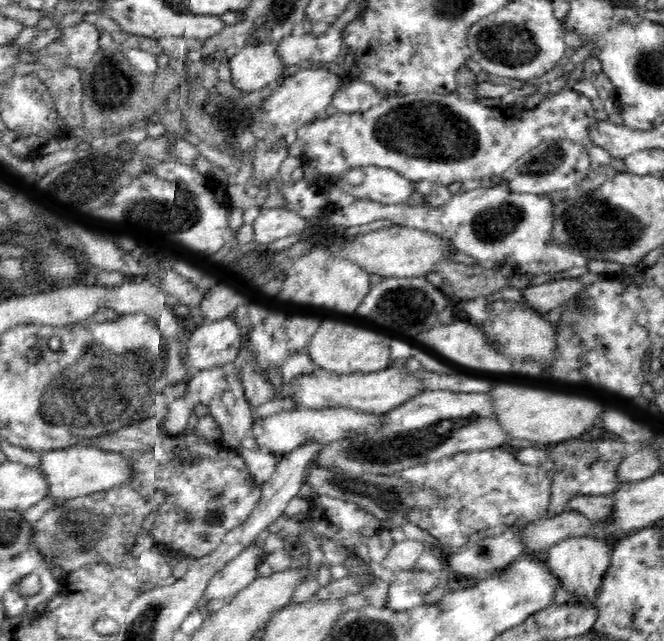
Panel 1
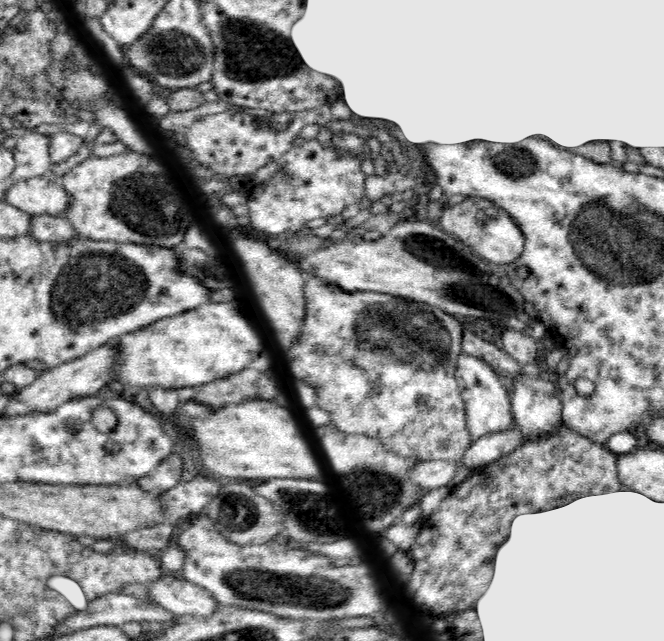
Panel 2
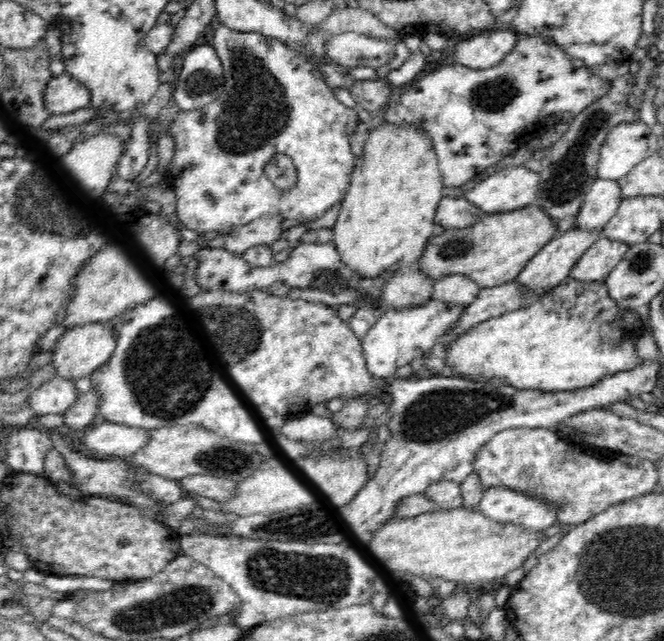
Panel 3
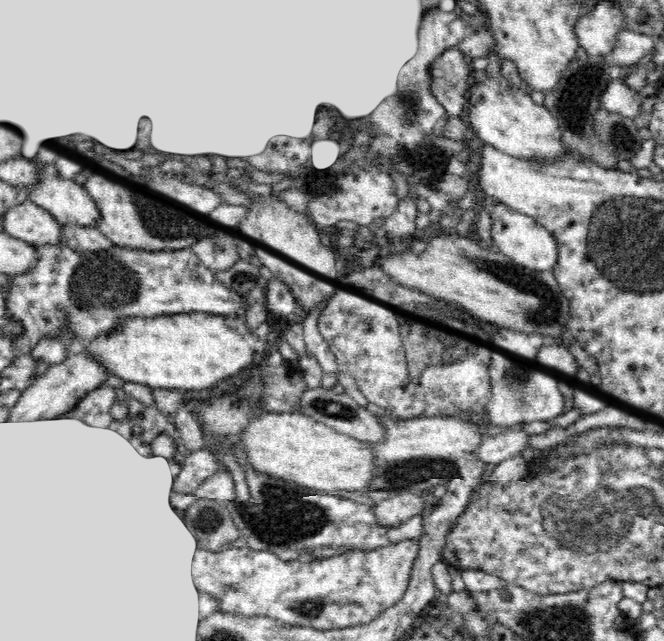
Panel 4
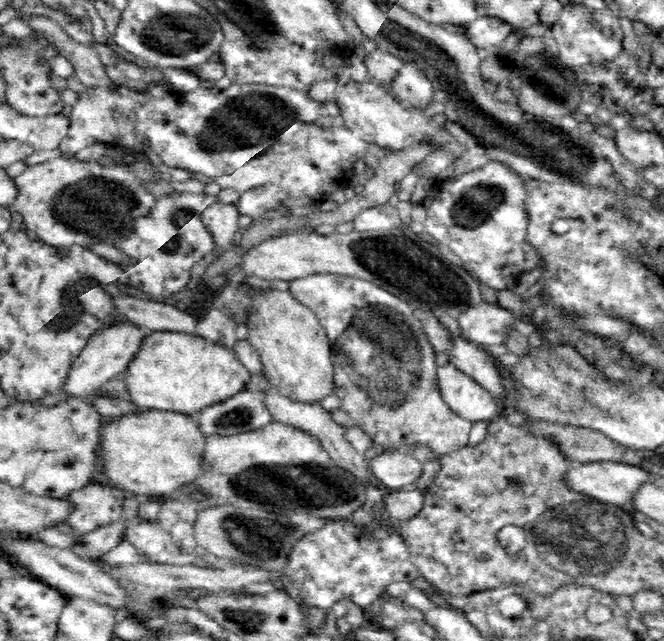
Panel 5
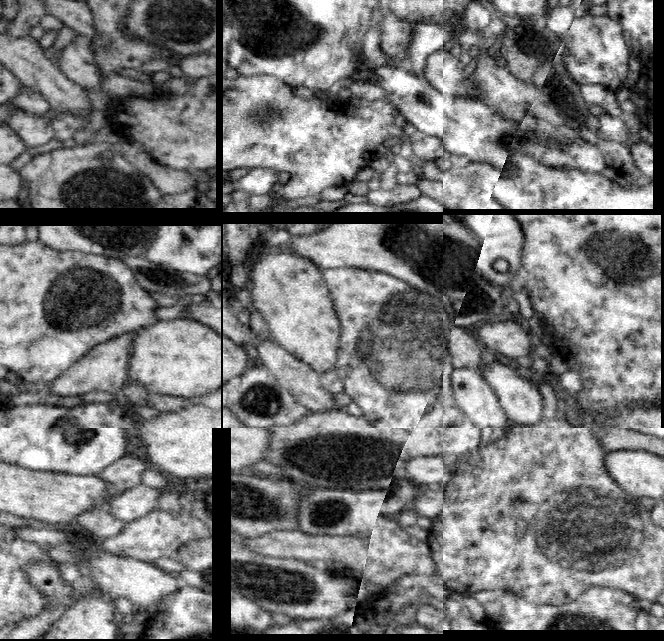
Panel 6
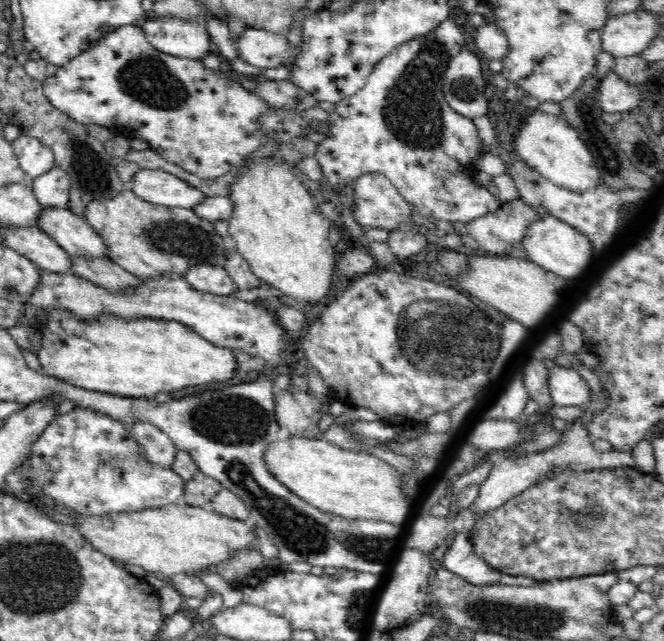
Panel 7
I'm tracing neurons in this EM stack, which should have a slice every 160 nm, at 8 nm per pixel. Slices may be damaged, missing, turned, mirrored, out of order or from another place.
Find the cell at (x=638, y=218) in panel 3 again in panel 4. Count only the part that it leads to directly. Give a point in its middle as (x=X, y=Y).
(x=19, y=172)

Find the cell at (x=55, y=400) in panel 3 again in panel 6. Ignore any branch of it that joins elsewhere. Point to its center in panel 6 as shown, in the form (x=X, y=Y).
(x=519, y=401)

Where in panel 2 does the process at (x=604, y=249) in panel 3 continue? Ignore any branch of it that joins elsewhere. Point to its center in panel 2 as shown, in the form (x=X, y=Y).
(x=0, y=219)

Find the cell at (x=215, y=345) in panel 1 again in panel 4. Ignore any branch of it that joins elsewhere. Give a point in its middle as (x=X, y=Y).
(x=522, y=382)

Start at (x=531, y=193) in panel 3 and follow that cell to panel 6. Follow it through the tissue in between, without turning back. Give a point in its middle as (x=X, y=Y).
(x=321, y=146)

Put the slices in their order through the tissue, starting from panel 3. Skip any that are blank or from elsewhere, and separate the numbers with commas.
3, 7, 4, 2, 6, 5, 1

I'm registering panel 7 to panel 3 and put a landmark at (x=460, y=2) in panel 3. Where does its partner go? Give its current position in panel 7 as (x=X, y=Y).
(x=203, y=1)

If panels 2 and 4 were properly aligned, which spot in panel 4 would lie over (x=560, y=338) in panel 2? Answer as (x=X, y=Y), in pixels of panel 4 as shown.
(x=582, y=348)

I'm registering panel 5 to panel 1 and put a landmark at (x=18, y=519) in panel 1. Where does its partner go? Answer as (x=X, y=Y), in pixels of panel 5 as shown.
(x=637, y=526)

